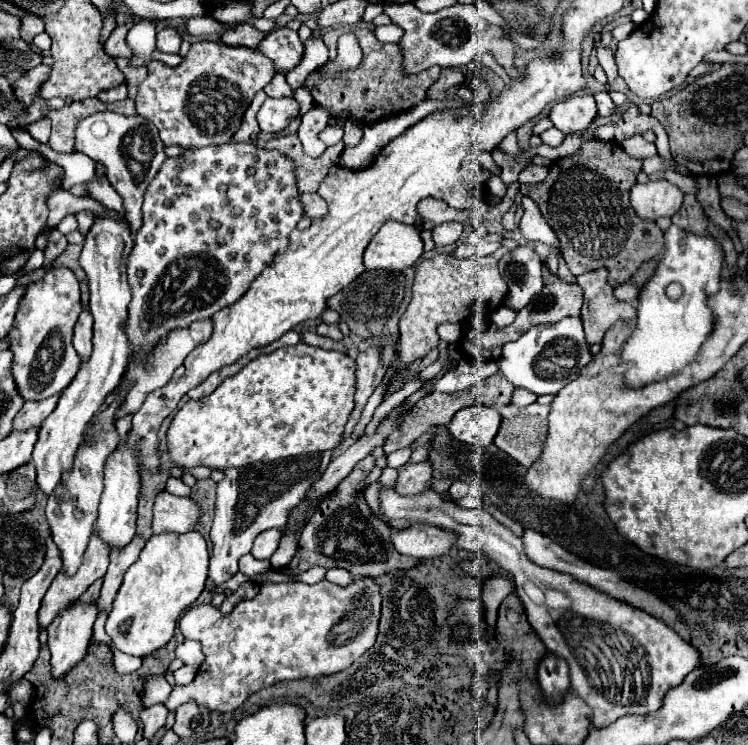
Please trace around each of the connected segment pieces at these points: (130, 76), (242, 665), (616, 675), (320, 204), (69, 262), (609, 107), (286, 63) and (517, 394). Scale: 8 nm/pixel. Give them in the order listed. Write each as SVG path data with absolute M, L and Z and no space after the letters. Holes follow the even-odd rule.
M116 60L116 64L123 74L127 82L129 81L129 97L135 100L138 93L138 85L147 76L148 70L145 65L134 68L130 66L130 60Z
M368 576L354 578L344 588L328 580L312 586L304 582L266 582L256 598L236 604L228 616L212 604L194 606L180 620L180 630L186 638L202 642L206 660L192 684L174 686L164 706L174 710L194 700L206 710L232 712L252 692L278 680L340 672L374 646L380 606L380 586Z
M388 466L380 476L380 504L384 516L388 520L408 518L410 522L428 522L440 528L448 528L460 534L456 544L458 548L484 554L502 570L510 572L518 588L518 596L524 604L528 622L546 644L546 648L568 662L570 688L592 708L592 724L596 728L604 728L612 724L612 720L626 714L648 714L660 708L664 692L680 684L680 680L692 672L692 668L700 666L698 650L658 618L594 588L588 588L588 584L582 584L568 574L532 564L524 556L520 538L498 524L486 510L458 508L452 500L444 502L442 496L434 490L410 498L398 496L394 492L396 478L398 471ZM528 580L544 592L544 604L536 604L528 598L522 588L522 584Z
M302 194L300 200L302 200L302 206L304 206L304 212L306 212L312 220L324 216L326 204L324 204L324 200L322 200L318 194Z
M70 244L70 246L52 262L52 266L66 266L66 268L70 268L70 270L78 276L78 280L80 280L80 290L82 290L82 304L86 306L86 302L88 302L88 298L90 298L90 296L86 296L86 294L90 294L90 292L88 292L86 272L84 272L84 270L80 268L80 264L78 264L80 252L82 252L82 246L80 246L80 244Z
M594 92L592 96L594 96L596 104L598 104L598 114L600 114L600 116L610 116L610 114L614 112L614 106L616 106L616 104L610 100L608 92Z
M284 26L284 28L272 30L268 38L264 38L262 44L258 44L258 50L266 54L270 60L274 60L276 72L286 74L300 62L304 54L304 44L300 42L298 32Z
M516 388L514 392L512 392L514 396L510 398L510 406L516 406L516 408L526 408L526 406L530 406L530 404L534 404L536 402L536 394L532 394L532 392L528 392L528 390L524 390L524 388Z

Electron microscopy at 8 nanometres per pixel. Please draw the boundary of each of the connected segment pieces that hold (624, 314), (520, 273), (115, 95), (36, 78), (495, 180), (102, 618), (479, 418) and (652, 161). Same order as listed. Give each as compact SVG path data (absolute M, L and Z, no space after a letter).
M596 270L588 274L576 276L576 282L584 290L584 332L588 344L602 342L606 330L616 324L618 320L630 322L636 318L636 310L626 304L618 302L612 294L612 286L606 282L606 272Z
M518 246L500 258L500 274L508 284L506 306L522 310L542 290L542 262L528 246Z
M122 84L120 88L112 88L108 92L100 92L100 98L104 102L116 102L116 100L124 100L128 98L128 90L126 90L126 84Z
M40 64L12 84L18 100L22 100L24 106L30 106L34 102L34 98L40 96L40 88L50 78L50 72L52 72L52 68L48 64Z
M492 175L486 183L486 189L490 195L503 198L506 194L506 185L502 182L501 178L497 175Z
M102 610L102 612L100 612L100 616L98 616L98 620L96 620L96 624L94 624L94 636L92 636L92 638L94 638L96 642L106 642L106 644L110 644L108 636L106 636L106 632L104 632L106 618L108 618L108 612L106 612L106 610Z
M468 406L456 412L448 428L456 440L484 448L494 440L500 428L500 422L502 422L502 416L494 408Z
M659 155L653 156L652 158L646 158L642 163L642 171L647 175L651 175L656 172L662 172L664 169L664 161Z

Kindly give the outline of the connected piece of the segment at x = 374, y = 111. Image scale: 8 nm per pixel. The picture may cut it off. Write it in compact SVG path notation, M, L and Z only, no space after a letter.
M350 28L350 32L356 36L362 52L364 52L364 60L362 64L350 72L344 74L336 80L318 80L316 72L312 72L306 82L314 84L312 88L312 96L314 102L318 106L326 106L330 108L334 118L340 120L354 120L354 122L362 122L362 124L370 124L376 122L380 118L410 110L412 106L420 104L426 94L428 88L434 80L438 80L440 76L440 68L432 66L422 70L420 74L406 74L402 68L402 60L404 60L404 50L398 44L382 44L372 30L366 28Z

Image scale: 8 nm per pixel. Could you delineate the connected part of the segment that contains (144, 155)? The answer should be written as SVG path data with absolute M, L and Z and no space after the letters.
M98 112L84 118L76 126L76 150L84 152L96 162L106 166L106 176L112 188L124 200L124 220L130 226L130 232L136 234L142 226L142 202L146 188L150 186L152 178L160 172L162 164L166 162L164 144L158 138L156 126L142 116L120 116L112 112Z

